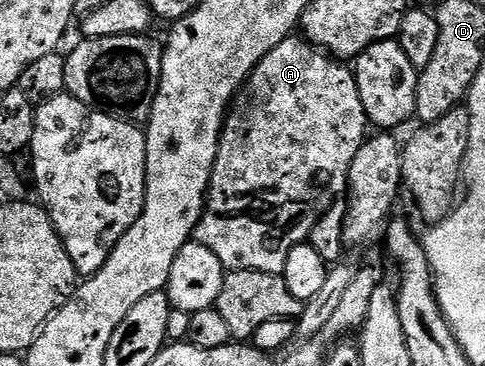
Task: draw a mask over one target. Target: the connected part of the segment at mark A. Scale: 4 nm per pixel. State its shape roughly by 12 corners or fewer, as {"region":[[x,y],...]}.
{"region":[[291,35],[221,128],[192,240],[284,274],[348,190],[356,72]]}

